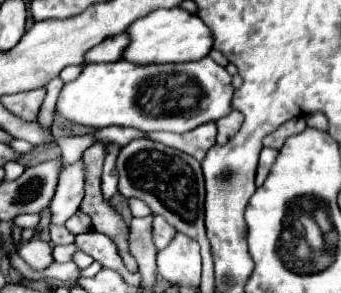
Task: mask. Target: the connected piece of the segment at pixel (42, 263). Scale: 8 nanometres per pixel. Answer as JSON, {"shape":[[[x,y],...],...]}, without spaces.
{"shape":[[[29,240],[29,242],[23,242],[19,248],[17,248],[19,256],[25,260],[25,264],[29,264],[35,272],[41,272],[45,270],[51,262],[53,262],[53,256],[51,256],[51,248],[47,242],[43,240]]]}

